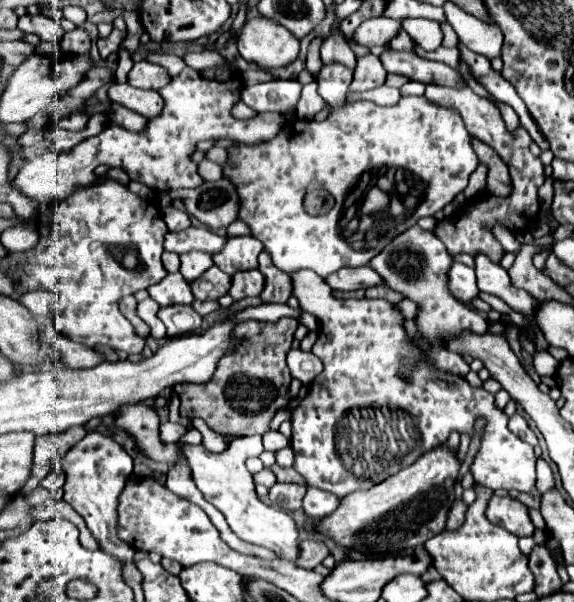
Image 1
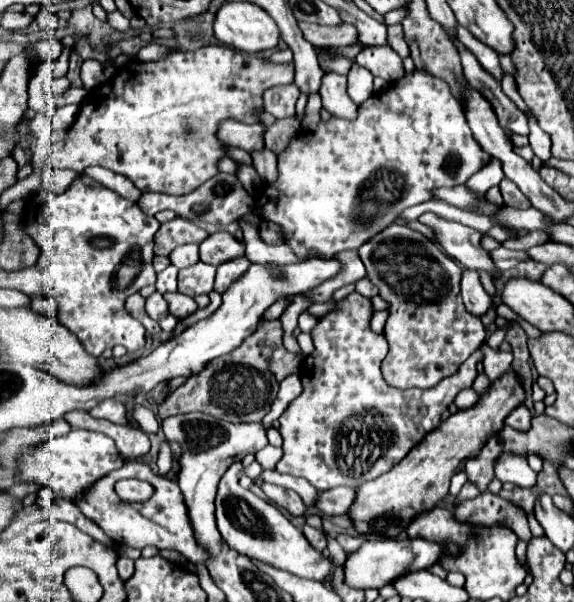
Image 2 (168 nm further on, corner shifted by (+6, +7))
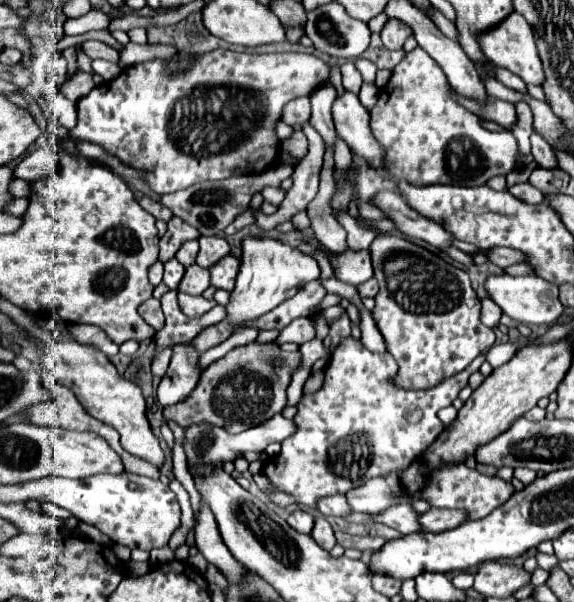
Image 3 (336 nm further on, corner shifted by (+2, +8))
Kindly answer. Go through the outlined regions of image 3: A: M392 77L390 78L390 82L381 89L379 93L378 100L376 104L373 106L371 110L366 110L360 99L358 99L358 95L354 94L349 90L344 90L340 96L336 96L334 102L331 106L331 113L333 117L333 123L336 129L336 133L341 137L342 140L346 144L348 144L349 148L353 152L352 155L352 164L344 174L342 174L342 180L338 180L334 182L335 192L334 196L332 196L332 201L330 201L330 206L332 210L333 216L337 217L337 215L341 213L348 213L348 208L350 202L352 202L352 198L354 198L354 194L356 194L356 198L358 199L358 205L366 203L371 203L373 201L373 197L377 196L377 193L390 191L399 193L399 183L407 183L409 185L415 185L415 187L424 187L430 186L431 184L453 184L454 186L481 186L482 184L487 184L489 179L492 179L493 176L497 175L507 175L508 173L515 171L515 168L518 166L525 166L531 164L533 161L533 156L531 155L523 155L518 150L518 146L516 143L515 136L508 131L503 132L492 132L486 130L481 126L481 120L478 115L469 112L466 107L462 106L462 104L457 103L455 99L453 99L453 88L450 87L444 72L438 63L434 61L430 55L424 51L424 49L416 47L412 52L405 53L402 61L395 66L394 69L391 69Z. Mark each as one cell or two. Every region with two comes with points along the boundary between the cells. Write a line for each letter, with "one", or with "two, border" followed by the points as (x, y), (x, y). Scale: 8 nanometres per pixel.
A: two, border (369, 111), (368, 124), (371, 135), (383, 152), (382, 161), (376, 166), (353, 153)

